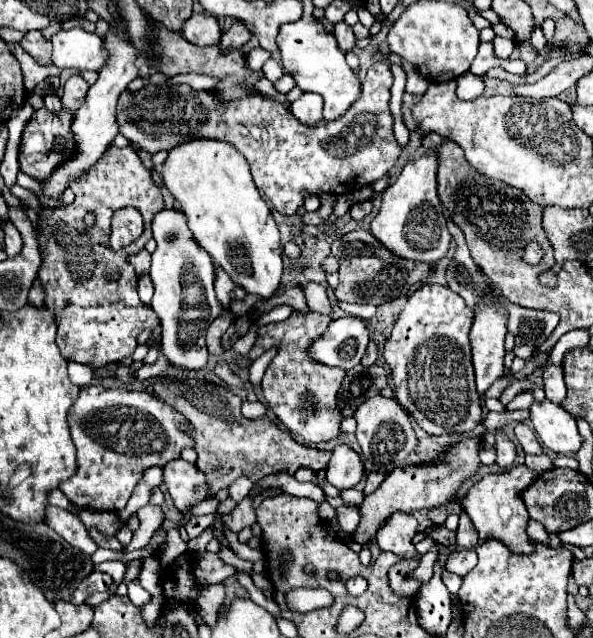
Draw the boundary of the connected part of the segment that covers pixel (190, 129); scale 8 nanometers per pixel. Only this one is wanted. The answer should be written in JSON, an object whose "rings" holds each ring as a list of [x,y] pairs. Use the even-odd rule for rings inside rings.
{"rings":[[[387,63],[371,65],[361,87],[361,97],[355,101],[355,105],[351,105],[351,109],[337,121],[321,121],[317,127],[307,127],[299,123],[295,117],[287,113],[287,109],[281,103],[261,93],[253,97],[241,97],[237,101],[223,101],[215,93],[195,91],[189,85],[175,85],[173,89],[161,87],[157,89],[157,95],[153,95],[151,87],[143,87],[141,91],[123,91],[119,97],[117,123],[121,135],[125,135],[133,145],[151,155],[197,137],[221,139],[235,145],[237,151],[245,155],[245,159],[249,161],[257,189],[273,203],[273,207],[279,213],[293,215],[299,209],[299,205],[303,205],[305,195],[317,195],[321,191],[339,195],[361,189],[385,177],[397,163],[403,147],[397,143],[393,135],[393,115],[389,111],[391,83],[393,75]],[[137,95],[143,95],[143,103],[135,103]]]}

